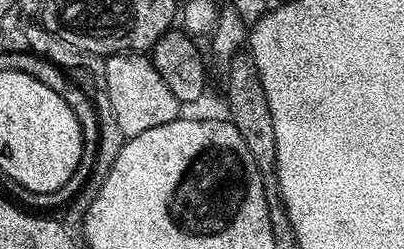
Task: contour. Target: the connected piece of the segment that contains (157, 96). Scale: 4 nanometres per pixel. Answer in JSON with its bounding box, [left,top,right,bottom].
[105,53,181,138]

